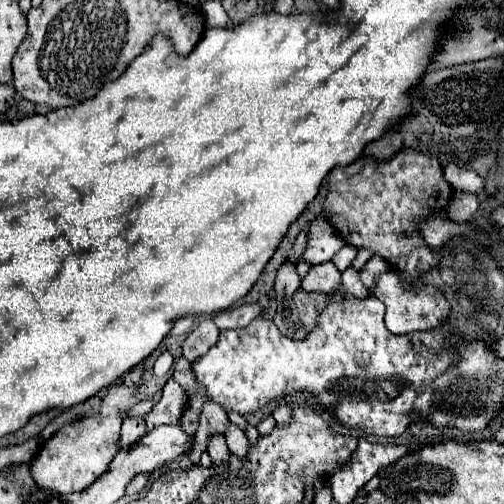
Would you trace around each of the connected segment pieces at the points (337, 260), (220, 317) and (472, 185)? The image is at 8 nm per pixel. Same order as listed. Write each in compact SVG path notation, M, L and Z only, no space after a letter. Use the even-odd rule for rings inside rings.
M344 245L334 257L332 257L332 263L340 269L340 271L344 271L346 267L350 267L350 263L352 263L352 259L356 257L356 253L358 253L358 249L356 247L350 247L350 245Z
M242 305L242 307L218 313L214 317L214 323L220 329L240 329L240 327L246 327L256 315L260 315L260 311L262 309L258 305Z
M448 163L448 167L444 169L444 177L458 191L480 193L484 189L484 179L480 175L476 175L476 171L462 169L462 167L454 165L454 163Z

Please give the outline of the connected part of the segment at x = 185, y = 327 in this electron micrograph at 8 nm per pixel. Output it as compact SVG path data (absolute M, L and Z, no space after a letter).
M186 315L186 317L178 319L178 321L174 323L170 335L184 335L184 333L188 333L188 331L192 329L192 325L194 325L194 319L196 319L194 315Z

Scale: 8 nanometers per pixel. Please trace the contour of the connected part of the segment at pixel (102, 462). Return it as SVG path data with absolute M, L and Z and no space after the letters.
M142 365L134 367L130 373L126 373L120 381L120 385L112 385L108 393L102 399L102 407L98 415L82 417L74 423L64 425L60 431L56 431L38 451L38 455L32 459L30 475L42 489L52 489L60 495L84 491L88 485L92 485L106 469L108 463L116 457L120 449L120 425L122 425L122 413L130 409L134 403L138 403L136 387L140 385L142 377Z

